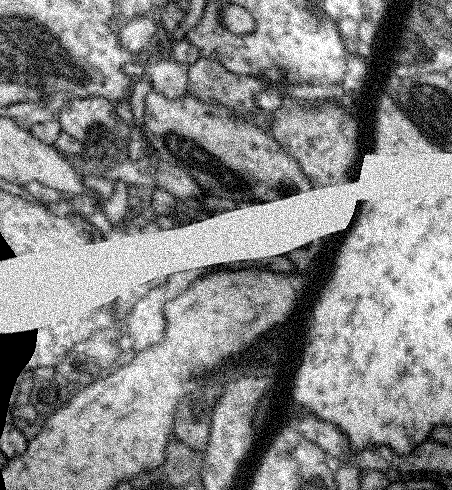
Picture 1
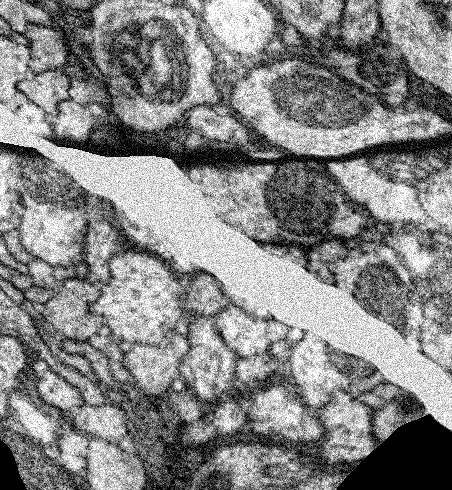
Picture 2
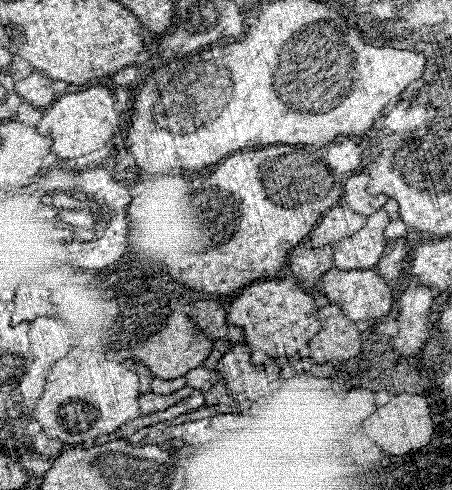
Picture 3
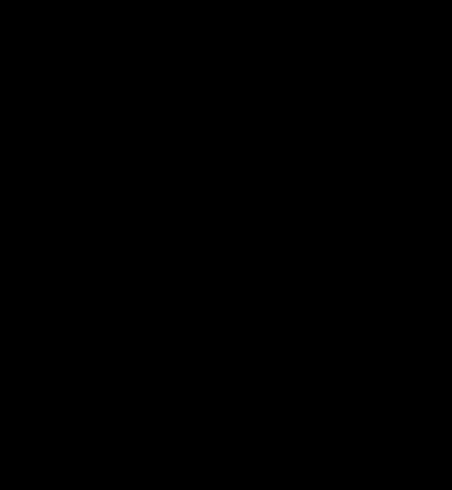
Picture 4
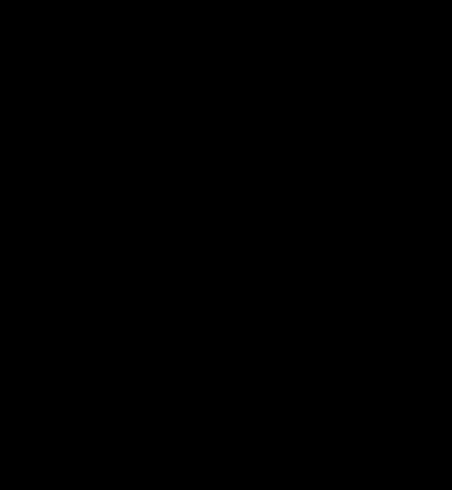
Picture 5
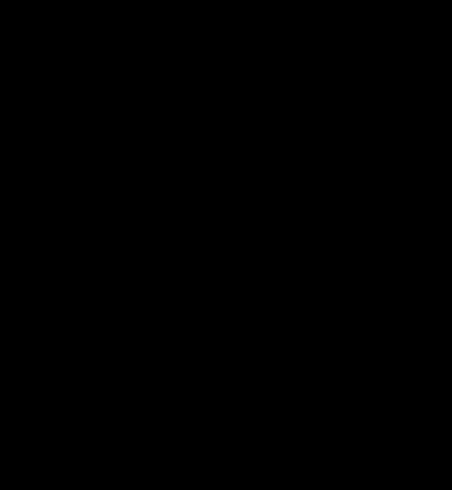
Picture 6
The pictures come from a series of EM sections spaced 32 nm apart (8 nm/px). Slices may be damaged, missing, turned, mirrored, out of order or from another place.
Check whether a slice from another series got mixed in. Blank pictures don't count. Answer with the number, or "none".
1

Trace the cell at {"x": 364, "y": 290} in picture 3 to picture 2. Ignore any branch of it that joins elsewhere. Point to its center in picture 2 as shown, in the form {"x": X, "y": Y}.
{"x": 207, "y": 365}

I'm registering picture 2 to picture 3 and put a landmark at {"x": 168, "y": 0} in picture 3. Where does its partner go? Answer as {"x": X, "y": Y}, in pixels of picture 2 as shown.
{"x": 372, "y": 37}

